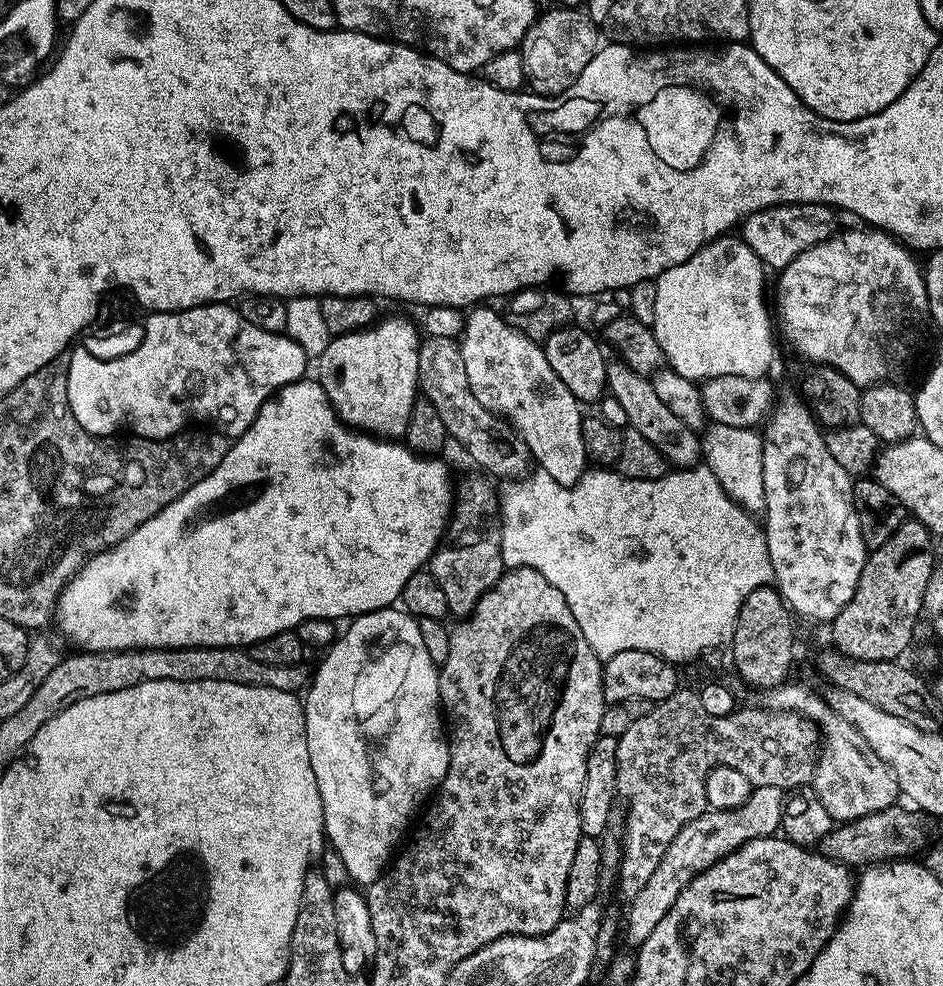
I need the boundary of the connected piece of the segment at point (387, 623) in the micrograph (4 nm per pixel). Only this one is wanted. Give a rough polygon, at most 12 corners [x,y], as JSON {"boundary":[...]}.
{"boundary":[[365,612],[303,697],[324,834],[383,876],[450,754],[414,616]]}

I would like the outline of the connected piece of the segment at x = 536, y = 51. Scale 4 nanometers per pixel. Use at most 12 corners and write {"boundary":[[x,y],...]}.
{"boundary":[[541,11],[518,45],[527,87],[559,96],[600,52],[583,11]]}

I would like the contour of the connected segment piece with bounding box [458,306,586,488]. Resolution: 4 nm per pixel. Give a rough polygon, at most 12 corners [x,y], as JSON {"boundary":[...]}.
{"boundary":[[488,307],[458,336],[470,390],[539,471],[586,471],[582,405]]}

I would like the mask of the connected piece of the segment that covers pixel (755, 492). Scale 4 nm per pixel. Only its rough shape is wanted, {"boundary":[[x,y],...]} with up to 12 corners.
{"boundary":[[712,424],[706,467],[728,497],[763,513],[764,442],[756,428]]}

